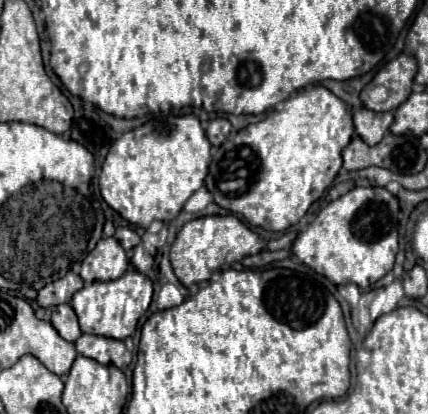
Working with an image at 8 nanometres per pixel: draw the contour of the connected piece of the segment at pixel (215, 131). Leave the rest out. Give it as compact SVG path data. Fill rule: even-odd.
M216 117L216 119L212 119L212 121L208 123L208 127L206 127L206 135L208 135L210 143L212 143L214 147L218 147L218 145L228 137L230 129L232 129L232 125L230 125L228 119L224 119L224 117Z

